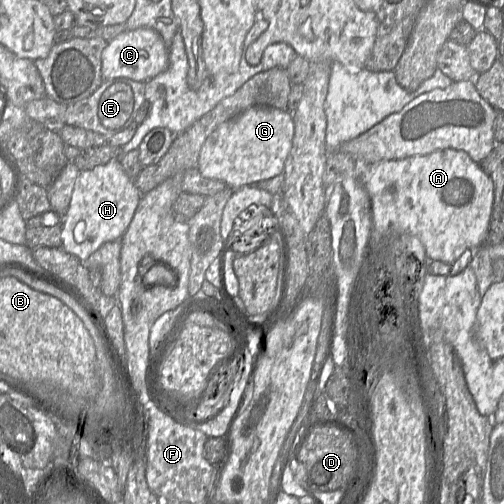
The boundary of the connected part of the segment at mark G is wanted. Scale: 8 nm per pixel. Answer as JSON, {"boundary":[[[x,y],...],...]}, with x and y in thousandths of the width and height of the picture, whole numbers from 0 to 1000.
{"boundary":[[[508,210],[438,246],[403,286],[389,335],[409,353],[474,375],[563,341],[579,292],[585,246],[579,222],[544,212]]]}

